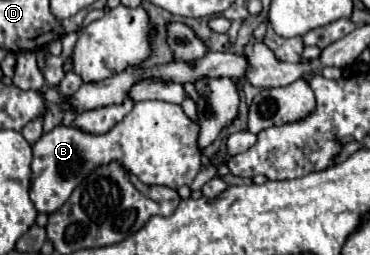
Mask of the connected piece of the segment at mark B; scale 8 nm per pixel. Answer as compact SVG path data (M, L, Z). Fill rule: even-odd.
M161 100L135 102L133 110L105 134L87 134L79 128L59 124L51 132L43 132L33 144L31 202L37 212L53 214L53 210L59 210L67 202L69 194L85 176L109 162L119 162L121 168L135 174L147 186L189 186L201 170L197 136L199 126L183 112L183 108Z

